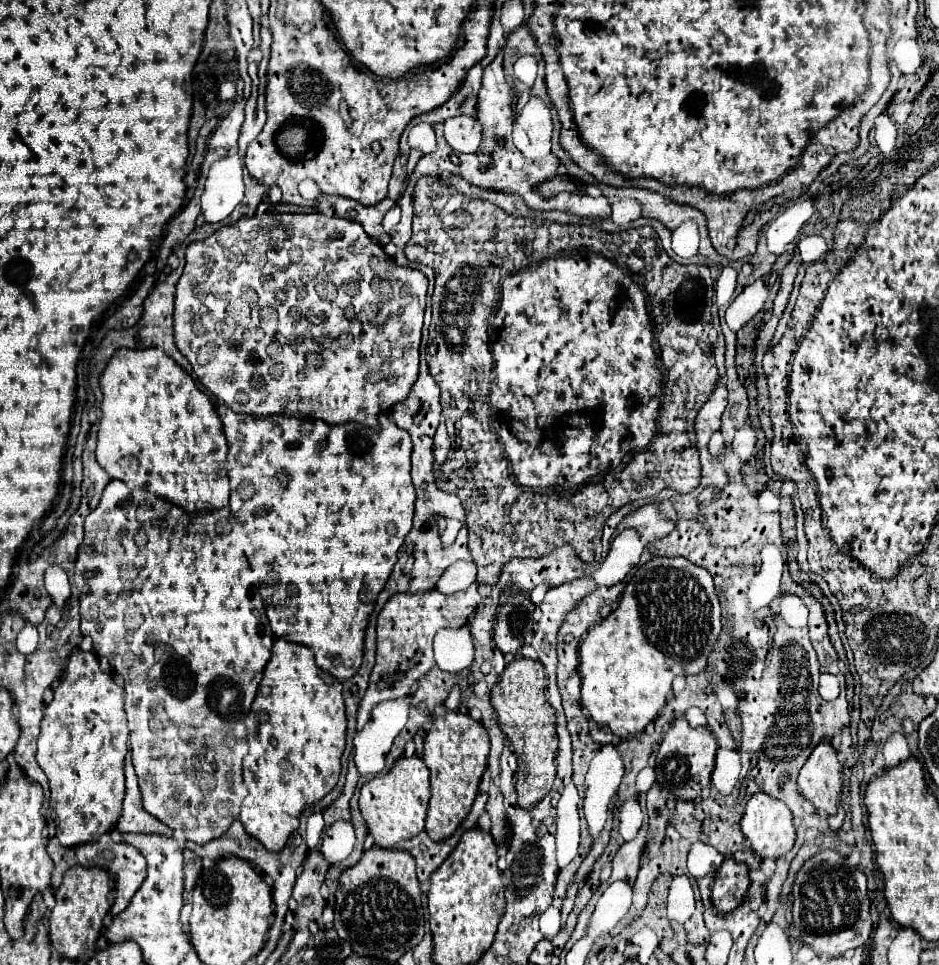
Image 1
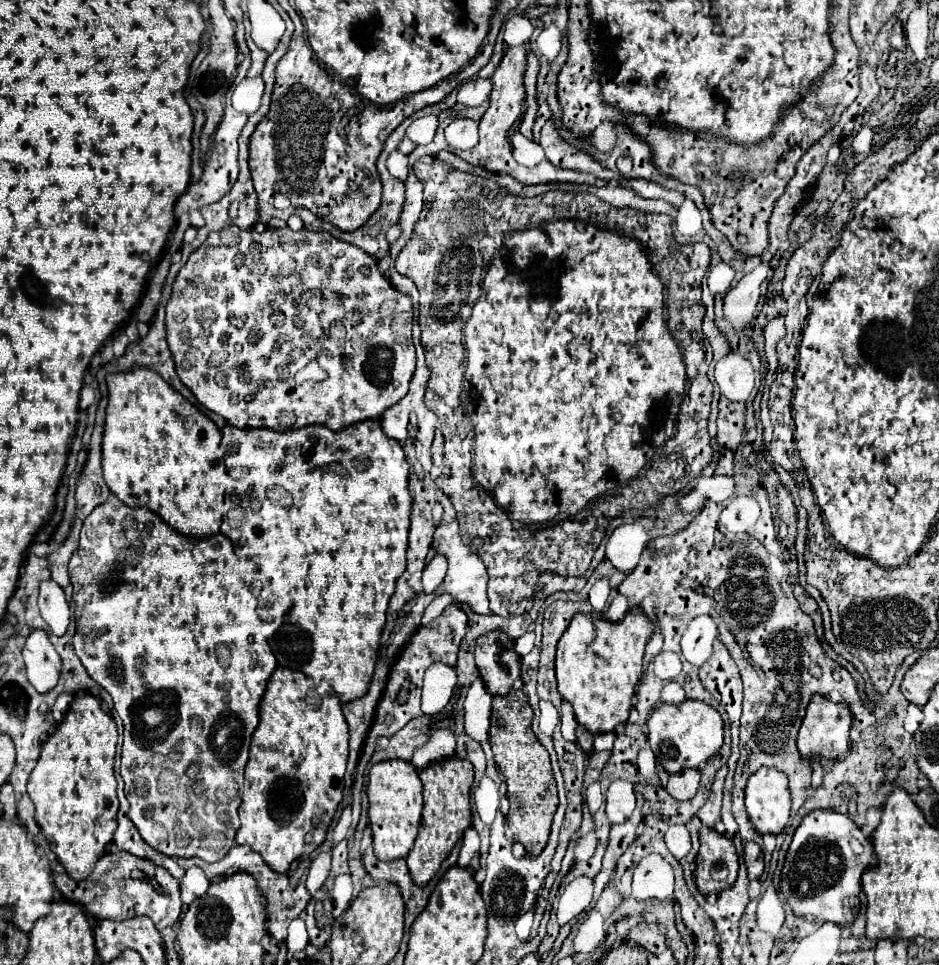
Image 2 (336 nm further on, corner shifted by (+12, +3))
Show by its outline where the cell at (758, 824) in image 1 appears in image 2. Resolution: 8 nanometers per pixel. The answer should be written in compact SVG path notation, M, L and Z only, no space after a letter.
M762 767L746 785L746 811L758 833L780 833L790 819L788 775L784 771Z

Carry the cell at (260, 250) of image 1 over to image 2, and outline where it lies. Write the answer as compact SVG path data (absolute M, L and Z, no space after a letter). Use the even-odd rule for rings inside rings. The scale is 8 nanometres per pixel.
M226 227L218 233L212 233L206 243L194 251L186 265L178 271L178 277L172 287L172 297L166 305L166 337L168 337L168 347L174 357L176 373L180 381L194 393L194 397L210 411L222 415L230 425L236 425L238 429L276 429L276 431L290 431L290 429L300 429L306 425L326 425L332 431L346 429L348 425L376 419L380 417L388 407L396 405L410 387L410 379L416 369L416 353L414 353L414 343L410 341L412 337L412 305L410 297L402 295L396 291L390 281L378 271L376 259L368 257L360 247L348 245L330 233L314 233L308 229L302 231L290 231L286 229L266 229L264 233L258 233L256 229L236 229L236 227ZM342 359L348 359L344 363ZM358 359L358 365L354 367L354 361ZM308 361L318 361L322 369L328 371L328 379L318 381L318 383L302 383L296 385L294 375L300 371Z

